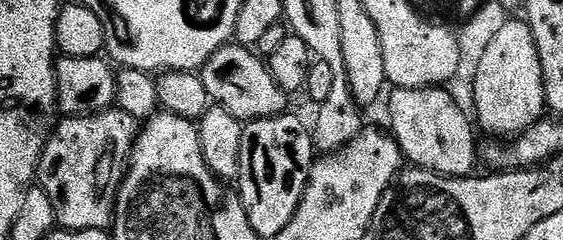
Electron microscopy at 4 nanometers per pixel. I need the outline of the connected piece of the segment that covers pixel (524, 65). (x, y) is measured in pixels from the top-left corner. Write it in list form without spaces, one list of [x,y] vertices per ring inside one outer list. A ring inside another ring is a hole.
[[[509,19],[503,31],[488,44],[475,75],[475,121],[493,139],[516,139],[546,116],[545,84],[533,30],[524,20]]]

